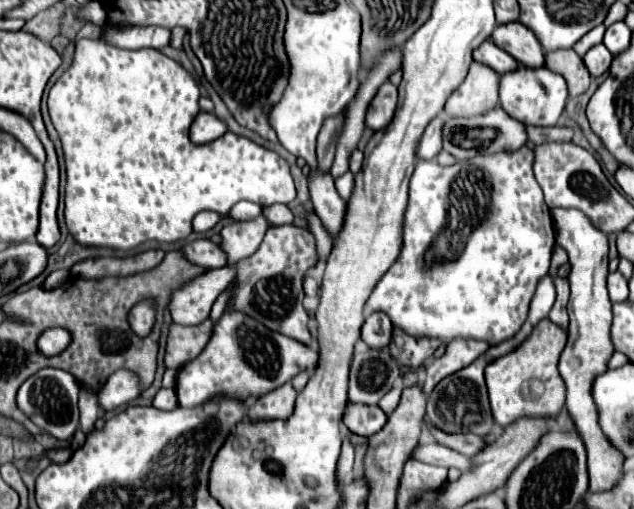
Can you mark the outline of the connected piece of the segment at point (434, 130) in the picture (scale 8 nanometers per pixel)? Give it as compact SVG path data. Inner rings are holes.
M435 117L423 131L419 145L417 145L417 157L419 159L435 159L435 155L441 151L441 127L443 121Z

